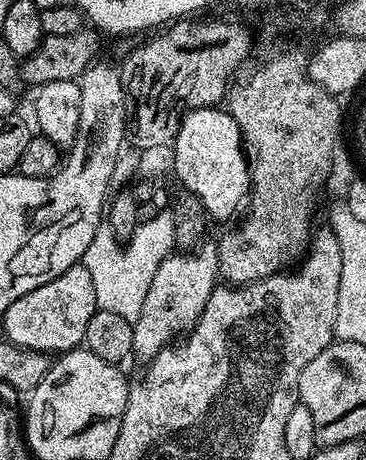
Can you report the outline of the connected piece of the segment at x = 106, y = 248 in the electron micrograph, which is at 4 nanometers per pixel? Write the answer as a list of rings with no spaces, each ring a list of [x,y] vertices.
[[[159,210],[151,221],[139,223],[130,239],[125,241],[123,252],[114,252],[120,241],[108,226],[96,230],[96,238],[92,238],[88,250],[82,256],[81,264],[92,274],[92,286],[96,286],[96,302],[99,308],[112,310],[112,314],[120,314],[120,318],[133,321],[140,314],[140,306],[144,306],[144,294],[148,294],[148,286],[152,286],[152,277],[164,258],[171,255],[174,248],[174,231],[172,230],[172,214],[169,210]]]

